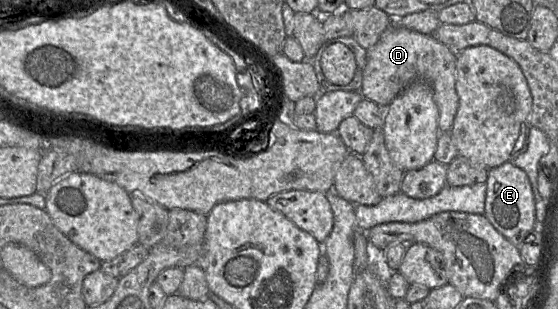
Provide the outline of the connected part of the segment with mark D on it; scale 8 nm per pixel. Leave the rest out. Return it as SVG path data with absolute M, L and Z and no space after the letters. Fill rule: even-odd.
M391 23L377 43L366 50L366 65L362 74L360 92L381 108L390 103L410 84L428 82L439 112L440 133L450 133L457 112L459 98L455 89L456 56L447 46L425 35Z

